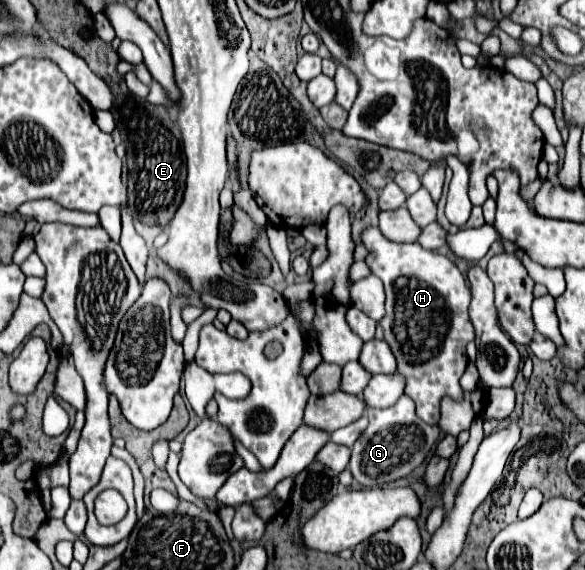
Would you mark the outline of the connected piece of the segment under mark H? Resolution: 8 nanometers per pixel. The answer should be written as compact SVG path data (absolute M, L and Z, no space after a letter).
M377 227L363 229L361 243L367 249L365 263L369 265L371 273L375 273L385 285L385 315L377 325L383 327L383 339L387 341L397 359L397 373L405 379L405 395L415 401L417 417L429 425L435 425L439 417L441 397L461 397L463 389L459 385L459 379L467 367L465 345L475 339L473 325L467 313L471 301L467 281L463 273L457 269L457 265L445 255L421 249L421 245L417 243L393 243L387 237L383 237L383 233Z

